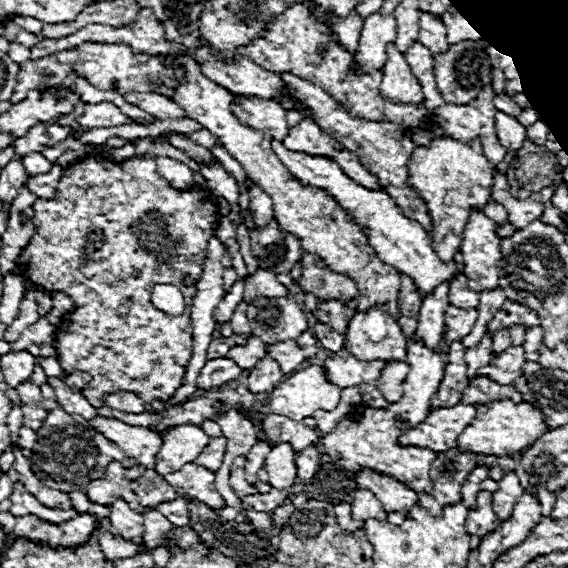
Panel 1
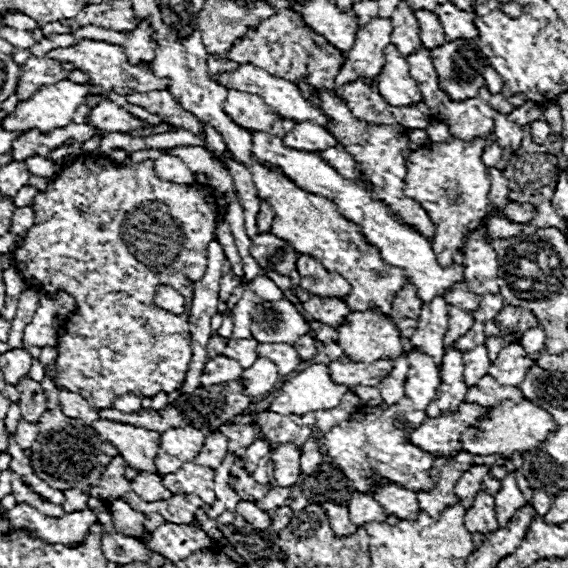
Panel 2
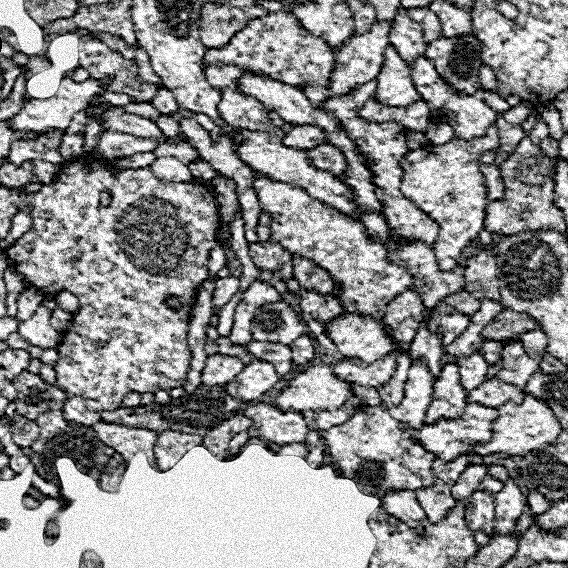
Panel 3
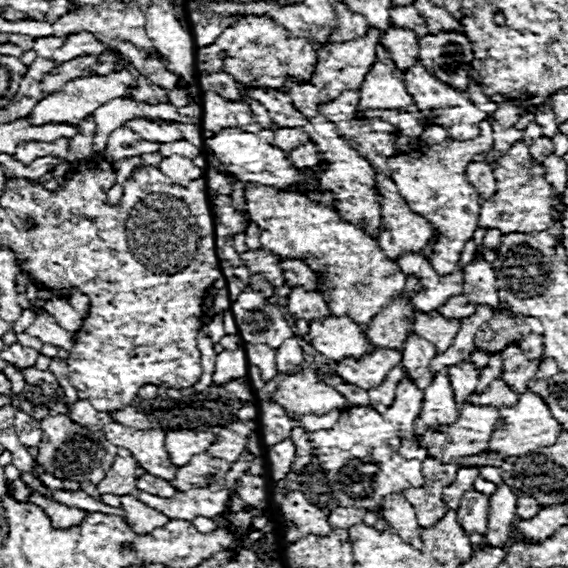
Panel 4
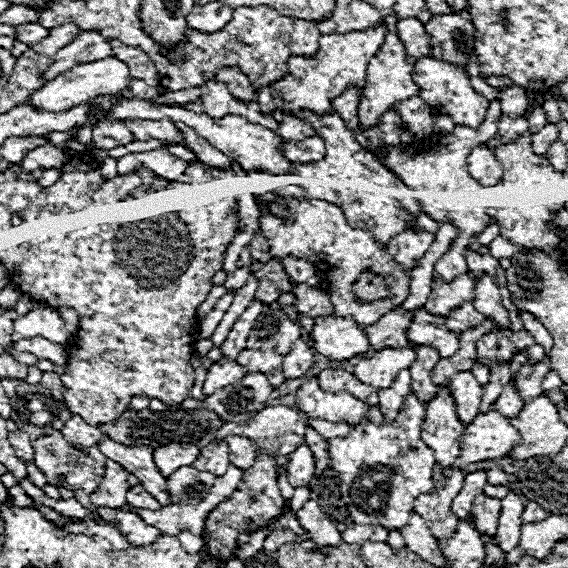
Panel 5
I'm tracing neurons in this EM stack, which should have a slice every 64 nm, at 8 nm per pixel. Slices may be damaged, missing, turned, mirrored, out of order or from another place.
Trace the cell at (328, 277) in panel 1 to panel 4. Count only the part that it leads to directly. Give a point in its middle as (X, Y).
(297, 274)

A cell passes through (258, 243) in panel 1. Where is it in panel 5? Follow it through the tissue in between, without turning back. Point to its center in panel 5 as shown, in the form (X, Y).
(273, 271)

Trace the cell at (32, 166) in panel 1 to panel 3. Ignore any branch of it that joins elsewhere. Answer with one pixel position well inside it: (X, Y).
(47, 173)

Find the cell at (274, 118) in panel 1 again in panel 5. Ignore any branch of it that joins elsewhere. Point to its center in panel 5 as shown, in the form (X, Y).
(214, 97)

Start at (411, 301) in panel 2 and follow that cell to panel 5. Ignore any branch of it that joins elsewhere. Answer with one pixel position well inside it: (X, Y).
(390, 332)

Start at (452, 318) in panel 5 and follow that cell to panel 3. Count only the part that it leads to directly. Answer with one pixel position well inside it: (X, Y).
(462, 302)

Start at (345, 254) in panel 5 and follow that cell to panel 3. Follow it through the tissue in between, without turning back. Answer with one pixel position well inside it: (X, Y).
(306, 228)

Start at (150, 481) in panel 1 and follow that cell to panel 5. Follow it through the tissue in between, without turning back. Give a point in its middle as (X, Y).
(137, 497)

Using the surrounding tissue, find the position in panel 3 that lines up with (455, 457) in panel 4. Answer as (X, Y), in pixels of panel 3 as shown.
(463, 456)

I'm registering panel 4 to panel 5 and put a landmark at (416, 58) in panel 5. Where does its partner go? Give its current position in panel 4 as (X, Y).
(408, 71)

